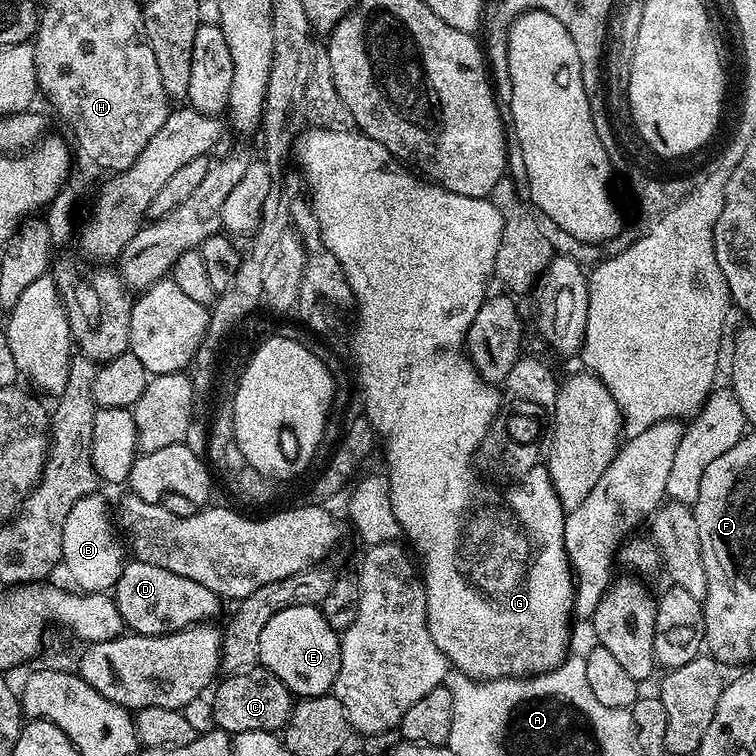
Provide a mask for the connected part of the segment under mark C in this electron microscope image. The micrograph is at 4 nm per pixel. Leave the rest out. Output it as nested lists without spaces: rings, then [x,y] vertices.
[[[263,666],[249,672],[228,674],[215,685],[212,696],[212,724],[229,734],[240,731],[279,733],[292,713],[294,694],[271,670]]]

